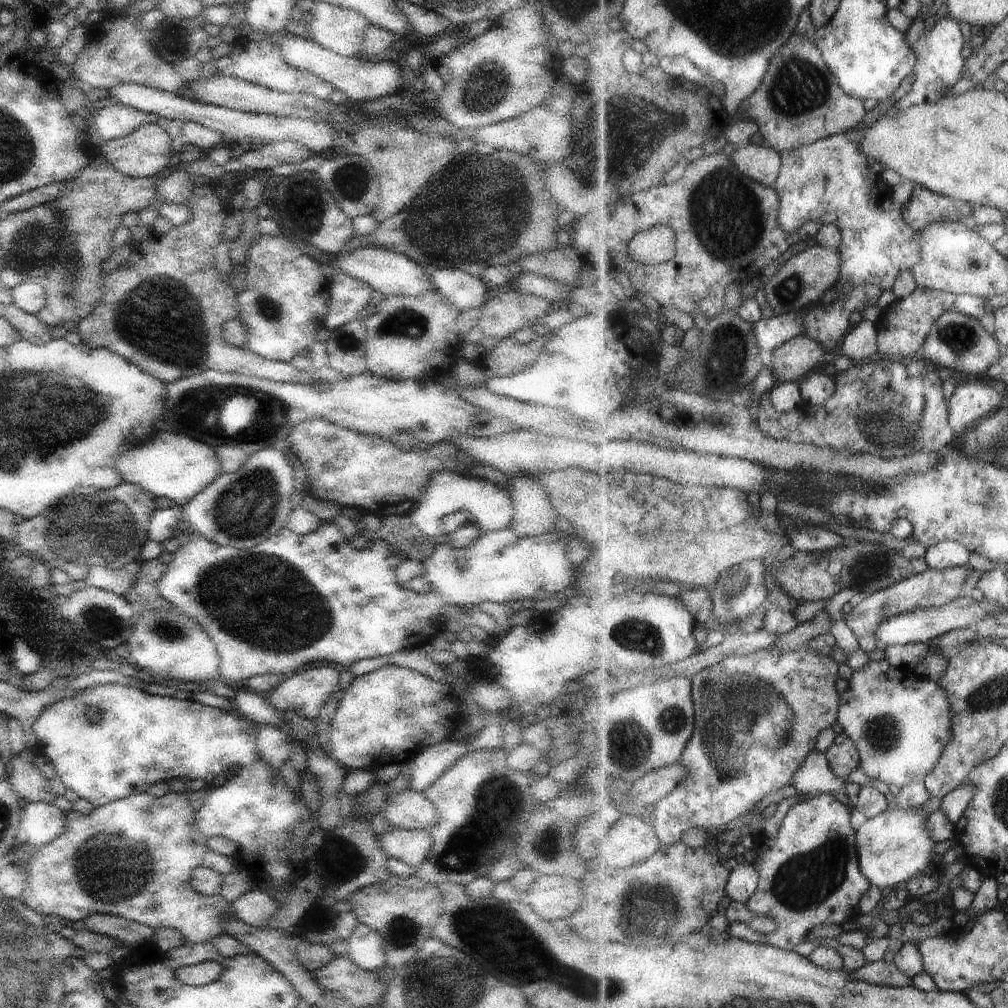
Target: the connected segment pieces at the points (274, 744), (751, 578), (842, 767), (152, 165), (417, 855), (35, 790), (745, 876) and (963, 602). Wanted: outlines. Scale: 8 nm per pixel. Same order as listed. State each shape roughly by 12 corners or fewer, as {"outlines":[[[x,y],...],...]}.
{"outlines":[[[259,726],[257,747],[273,769],[288,762],[291,741],[281,727]],[[764,559],[728,569],[711,588],[713,616],[728,624],[766,602]],[[840,731],[826,754],[836,776],[861,768],[857,742]],[[156,123],[102,141],[121,173],[148,178],[168,168],[173,138]],[[390,827],[376,834],[389,854],[418,868],[433,836],[424,829]],[[25,746],[10,761],[9,781],[23,804],[57,798]],[[741,860],[732,870],[727,894],[747,903],[757,893],[761,874]],[[966,594],[883,622],[886,646],[929,643],[1007,608]]]}

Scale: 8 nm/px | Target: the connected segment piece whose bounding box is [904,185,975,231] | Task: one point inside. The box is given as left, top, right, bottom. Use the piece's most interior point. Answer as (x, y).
(926, 207)

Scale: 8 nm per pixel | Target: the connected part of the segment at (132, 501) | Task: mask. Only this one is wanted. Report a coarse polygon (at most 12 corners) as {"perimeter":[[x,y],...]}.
{"perimeter":[[78,487],[14,548],[85,580],[138,560],[155,497]]}

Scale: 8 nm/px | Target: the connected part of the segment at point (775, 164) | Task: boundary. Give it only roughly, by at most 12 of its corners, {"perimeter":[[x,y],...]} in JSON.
{"perimeter":[[750,143],[731,157],[744,174],[771,187],[783,154]]}

